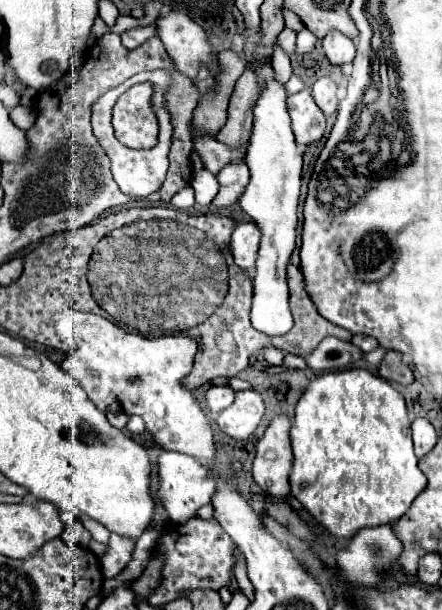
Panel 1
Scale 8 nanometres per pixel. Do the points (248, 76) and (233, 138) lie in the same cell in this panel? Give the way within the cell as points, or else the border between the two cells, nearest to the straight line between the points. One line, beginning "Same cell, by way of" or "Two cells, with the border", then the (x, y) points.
Same cell, by way of (238, 119)

